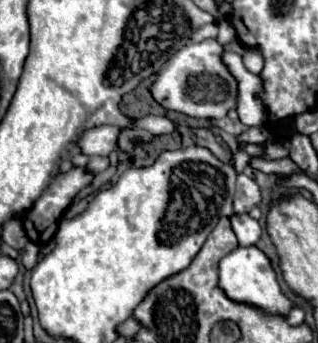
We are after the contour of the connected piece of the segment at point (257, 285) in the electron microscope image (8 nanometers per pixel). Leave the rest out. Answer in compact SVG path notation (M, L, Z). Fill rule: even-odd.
M237 247L235 251L227 253L219 261L219 285L229 299L263 307L267 313L287 315L293 307L293 303L279 289L277 273L275 273L269 257L259 247Z

